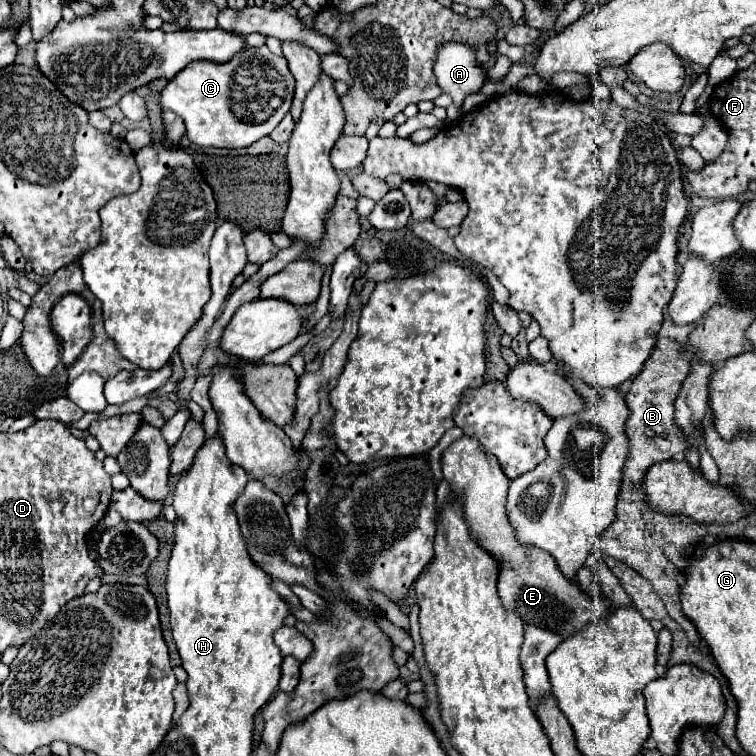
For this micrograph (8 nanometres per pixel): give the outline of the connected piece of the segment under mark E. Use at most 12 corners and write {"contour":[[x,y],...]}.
{"contour":[[472,436],[442,454],[498,594],[562,638],[608,614],[506,518],[508,476]]}

